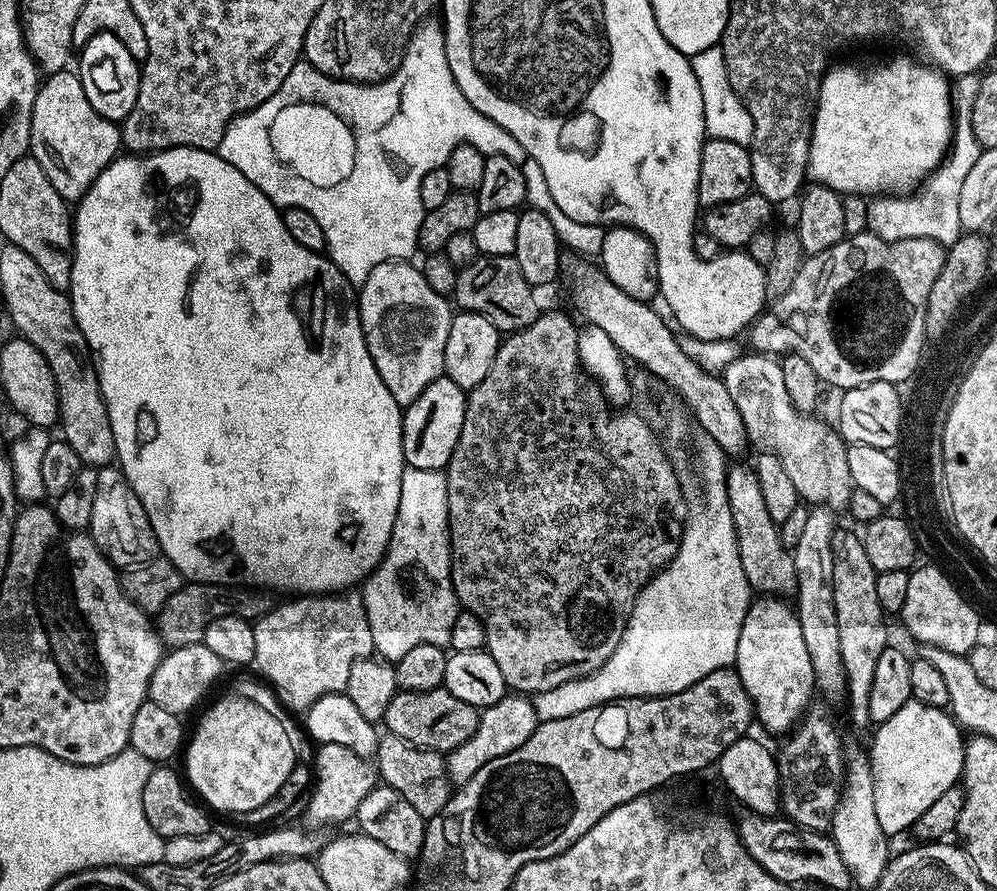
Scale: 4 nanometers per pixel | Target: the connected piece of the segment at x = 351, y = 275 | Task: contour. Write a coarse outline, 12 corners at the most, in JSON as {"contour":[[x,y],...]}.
{"contour":[[443,23],[394,75],[296,64],[218,154],[322,226],[353,289],[418,252],[454,146],[519,165]]}

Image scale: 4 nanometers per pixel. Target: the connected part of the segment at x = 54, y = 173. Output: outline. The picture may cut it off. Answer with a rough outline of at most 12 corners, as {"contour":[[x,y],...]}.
{"contour":[[75,71],[34,98],[28,147],[79,202],[122,148]]}

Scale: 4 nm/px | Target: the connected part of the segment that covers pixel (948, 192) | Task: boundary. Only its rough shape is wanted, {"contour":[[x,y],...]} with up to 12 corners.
{"contour":[[980,76],[952,88],[947,157],[907,194],[869,199],[867,227],[883,240],[962,234],[958,194],[978,162],[972,125]]}

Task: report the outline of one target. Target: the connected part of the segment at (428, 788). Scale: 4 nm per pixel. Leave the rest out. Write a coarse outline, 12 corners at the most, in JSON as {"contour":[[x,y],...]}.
{"contour":[[379,737],[379,779],[425,818],[454,791],[441,753]]}

